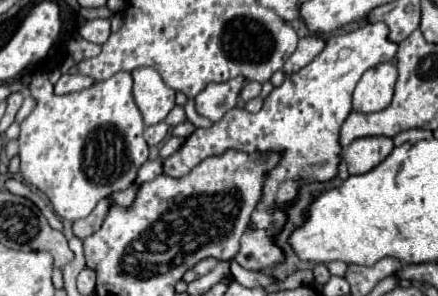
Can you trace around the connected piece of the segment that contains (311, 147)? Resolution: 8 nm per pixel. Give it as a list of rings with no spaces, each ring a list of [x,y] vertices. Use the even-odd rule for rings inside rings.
[[[373,23],[373,25],[363,25],[357,31],[351,33],[343,33],[343,35],[335,35],[327,41],[325,49],[309,63],[305,65],[301,71],[287,75],[281,87],[275,87],[269,97],[263,101],[261,111],[257,113],[249,113],[247,109],[231,109],[229,113],[225,113],[225,117],[217,123],[213,123],[213,127],[209,129],[195,129],[187,141],[183,143],[183,147],[173,153],[171,157],[163,159],[163,173],[169,177],[185,177],[191,173],[191,169],[195,169],[203,159],[207,157],[219,157],[225,155],[229,149],[235,151],[245,151],[245,153],[279,153],[281,159],[279,163],[267,173],[267,179],[263,183],[263,197],[257,203],[253,215],[251,215],[251,223],[247,227],[247,231],[241,237],[241,249],[235,255],[235,261],[251,271],[265,271],[277,263],[285,261],[285,253],[283,249],[275,243],[275,237],[283,231],[285,223],[287,223],[287,209],[293,207],[299,189],[307,183],[327,183],[331,179],[337,177],[339,173],[339,163],[341,163],[341,143],[339,143],[339,131],[341,125],[345,123],[347,115],[351,113],[351,95],[353,89],[357,85],[357,81],[361,79],[361,75],[385,61],[391,61],[397,53],[397,45],[391,43],[387,39],[387,25],[381,23]]]

